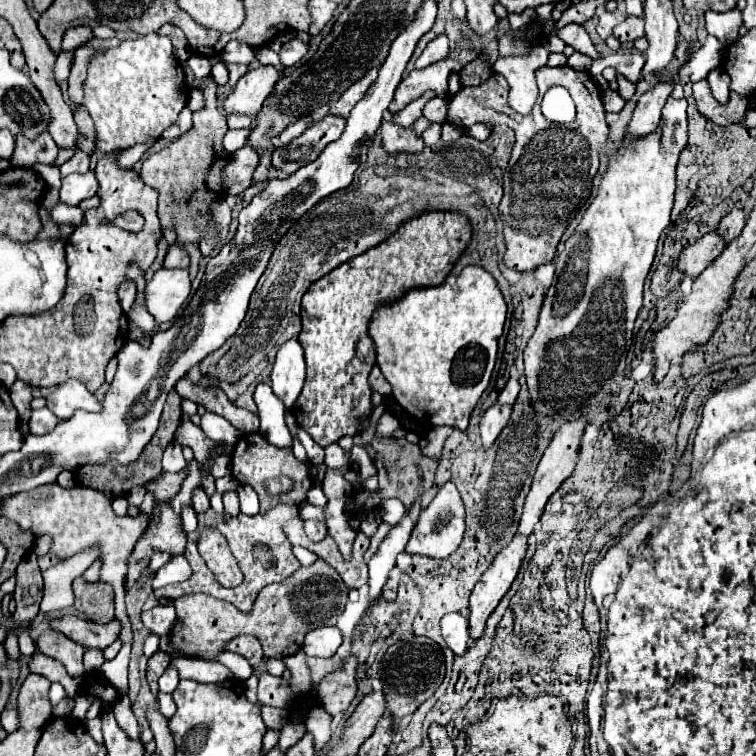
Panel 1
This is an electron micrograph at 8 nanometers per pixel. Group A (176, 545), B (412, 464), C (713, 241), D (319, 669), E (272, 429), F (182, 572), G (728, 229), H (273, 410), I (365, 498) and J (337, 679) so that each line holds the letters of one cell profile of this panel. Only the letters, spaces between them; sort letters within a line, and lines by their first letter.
A
B I
C
D
E H
F
G
J

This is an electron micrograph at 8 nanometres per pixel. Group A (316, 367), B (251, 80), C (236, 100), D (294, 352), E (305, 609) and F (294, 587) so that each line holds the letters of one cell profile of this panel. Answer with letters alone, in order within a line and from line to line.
A
B C
D
E F

